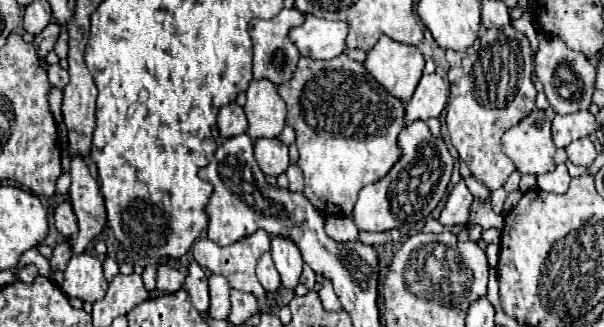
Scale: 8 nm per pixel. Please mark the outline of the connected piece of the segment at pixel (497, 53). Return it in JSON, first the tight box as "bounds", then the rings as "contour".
{"bounds":[447,23,537,191],"contour":[[[511,23],[505,25],[503,29],[485,29],[479,41],[481,41],[481,51],[477,53],[475,63],[465,65],[465,59],[463,59],[459,69],[449,71],[451,97],[447,103],[447,131],[459,157],[467,161],[471,175],[477,181],[481,181],[489,191],[495,191],[515,171],[511,159],[507,159],[507,155],[503,155],[501,151],[501,137],[507,129],[511,129],[513,125],[519,125],[535,109],[537,91],[531,79],[535,73],[535,53],[529,45],[529,39],[521,31],[517,31]]]}

